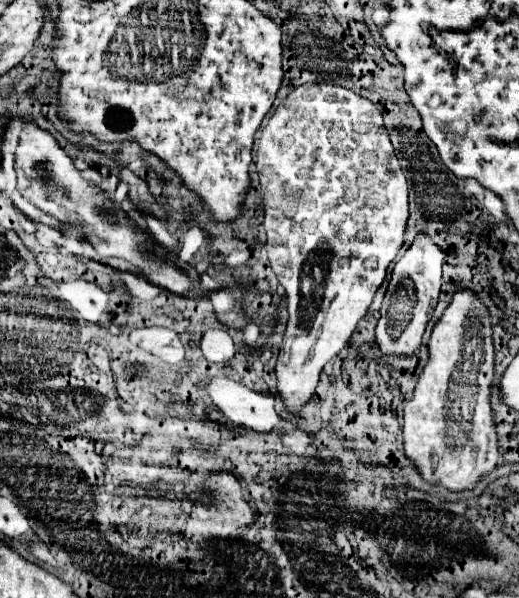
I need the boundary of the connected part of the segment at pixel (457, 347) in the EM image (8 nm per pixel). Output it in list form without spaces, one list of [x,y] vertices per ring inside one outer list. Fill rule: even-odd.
[[[458,287],[450,305],[438,319],[430,335],[430,357],[424,365],[412,399],[404,407],[404,449],[426,481],[440,481],[450,491],[474,489],[476,481],[490,473],[500,459],[490,391],[494,383],[494,343],[492,317],[476,291]]]

